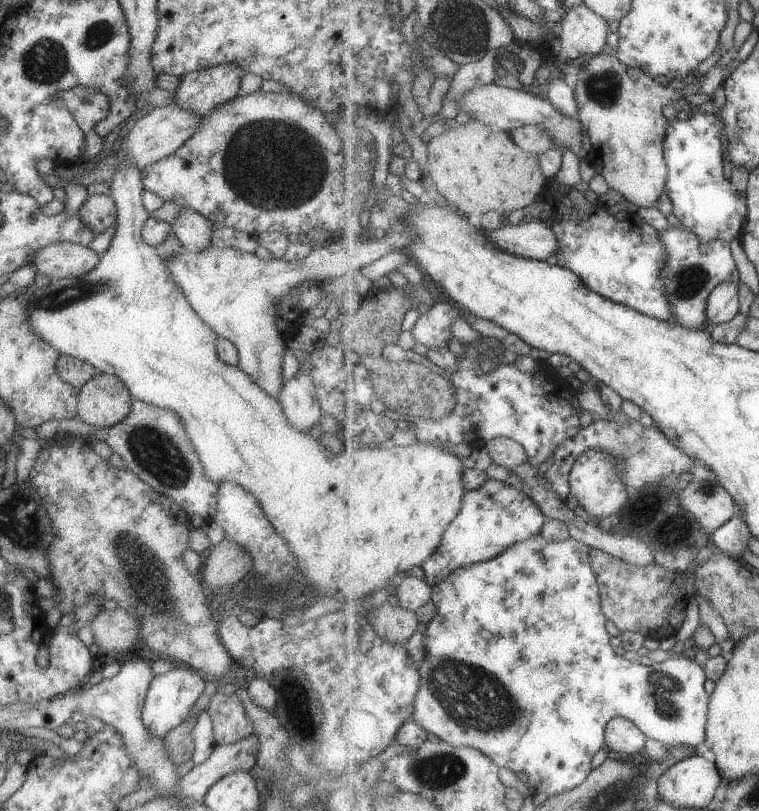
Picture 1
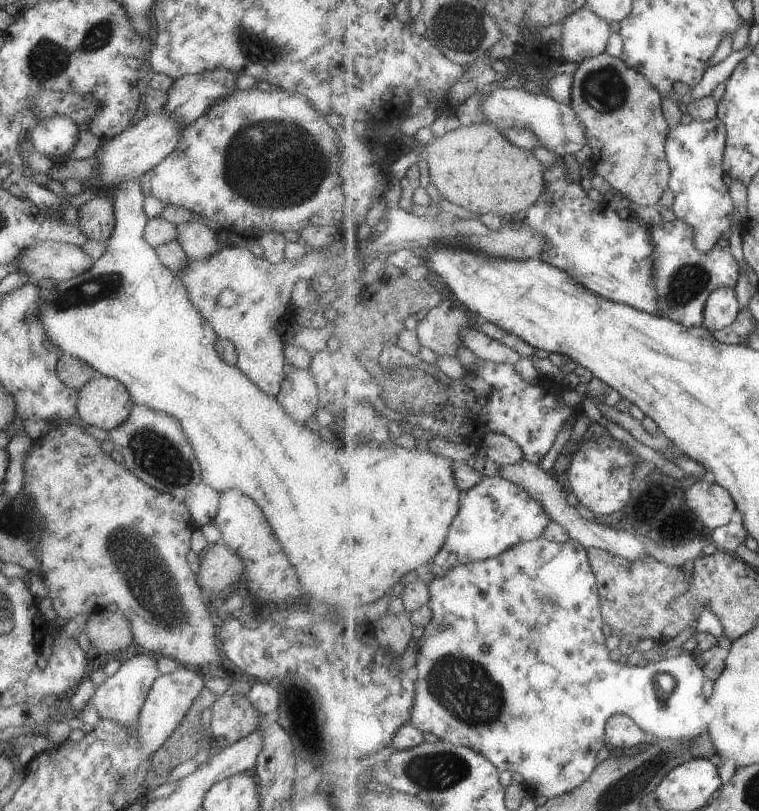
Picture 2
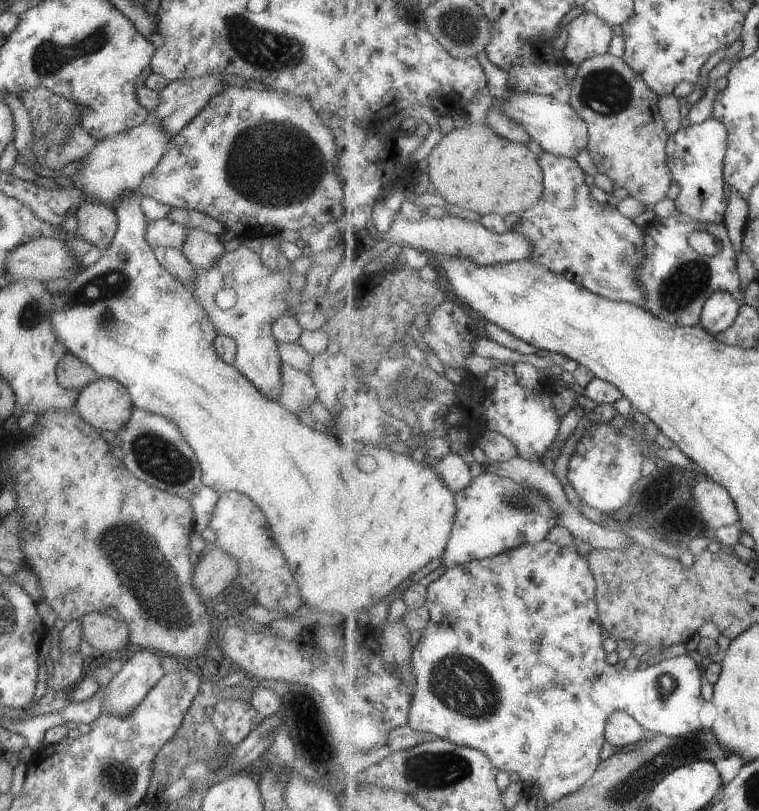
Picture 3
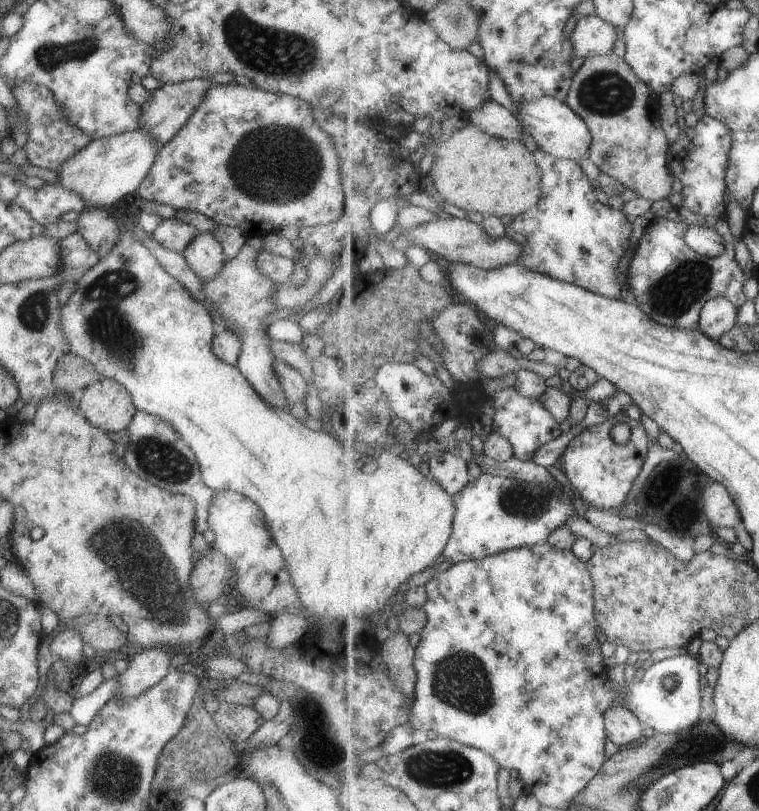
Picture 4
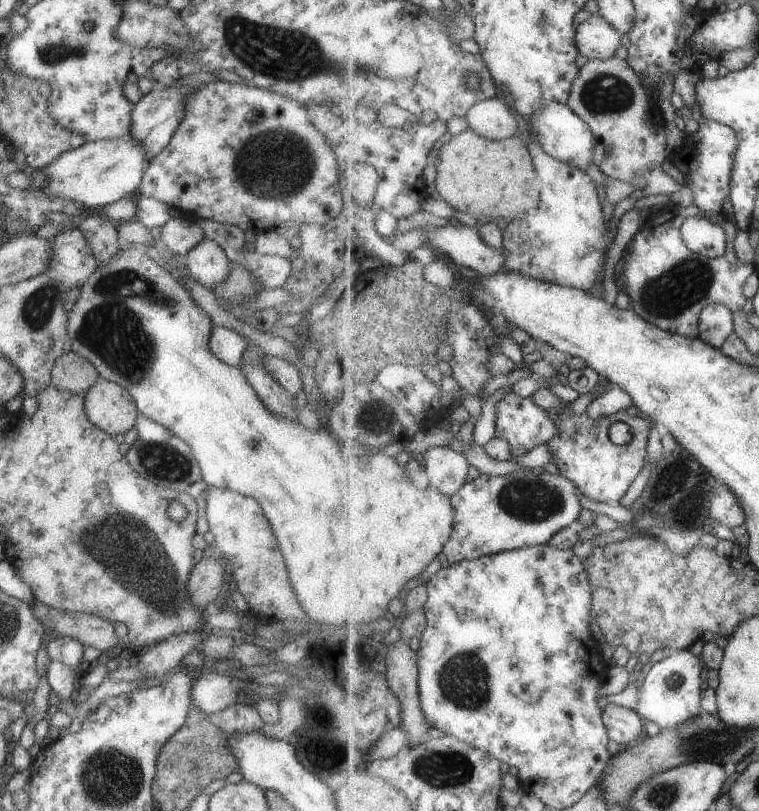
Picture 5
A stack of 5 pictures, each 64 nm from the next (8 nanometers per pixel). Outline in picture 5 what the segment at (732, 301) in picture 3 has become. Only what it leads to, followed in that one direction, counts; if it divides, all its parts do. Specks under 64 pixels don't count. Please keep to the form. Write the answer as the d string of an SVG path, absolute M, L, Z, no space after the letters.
M709 304L701 316L701 338L722 348L736 330L736 314L728 304Z

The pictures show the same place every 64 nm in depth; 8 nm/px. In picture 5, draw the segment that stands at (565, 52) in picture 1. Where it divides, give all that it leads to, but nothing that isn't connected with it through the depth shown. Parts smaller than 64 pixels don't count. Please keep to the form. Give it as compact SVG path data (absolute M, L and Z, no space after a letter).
M594 14L579 25L577 42L582 55L588 59L610 60L616 57L618 48L622 46L622 35L623 32L620 32L618 28L610 24L609 20L606 20L600 14Z

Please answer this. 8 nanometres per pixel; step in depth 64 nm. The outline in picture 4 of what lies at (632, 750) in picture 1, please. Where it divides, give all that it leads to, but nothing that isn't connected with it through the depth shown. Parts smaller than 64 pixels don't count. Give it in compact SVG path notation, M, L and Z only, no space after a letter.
M614 706L606 714L609 739L617 746L630 746L645 735L646 725L630 708Z

